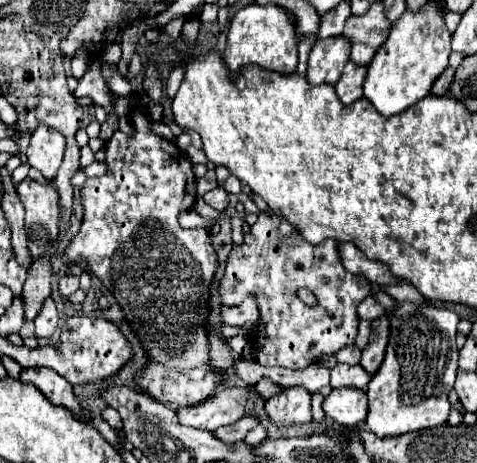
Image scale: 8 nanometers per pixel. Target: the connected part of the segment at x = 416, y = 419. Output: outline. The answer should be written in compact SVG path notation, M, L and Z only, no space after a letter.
M400 302L392 310L390 340L386 358L380 370L372 376L368 396L368 428L384 436L400 436L414 430L432 428L448 420L450 402L448 392L456 380L458 348L456 348L456 324L458 314L430 302L416 306L412 302Z

